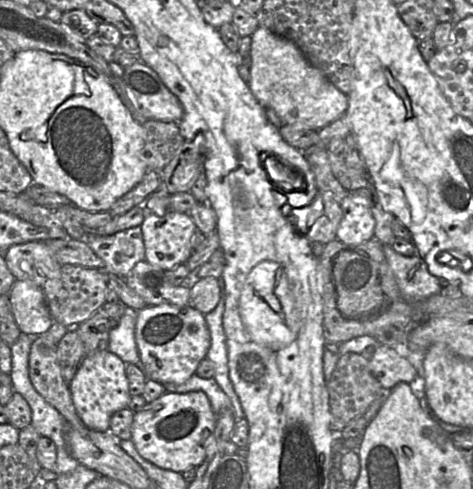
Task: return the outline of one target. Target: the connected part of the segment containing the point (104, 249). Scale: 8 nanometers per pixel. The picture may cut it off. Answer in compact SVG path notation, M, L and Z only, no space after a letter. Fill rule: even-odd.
M141 225L99 236L93 232L86 236L93 252L105 263L105 269L125 278L133 267L145 260L145 245Z

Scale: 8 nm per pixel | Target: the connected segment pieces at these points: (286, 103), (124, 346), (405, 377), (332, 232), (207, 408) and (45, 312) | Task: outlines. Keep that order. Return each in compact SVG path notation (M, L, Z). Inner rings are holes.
M259 26L251 36L250 60L251 92L262 107L273 108L284 125L318 131L346 113L348 96L313 66L290 39Z
M126 307L118 326L109 332L108 351L117 355L124 363L136 365L144 372L144 365L138 352L135 330L138 311Z
M385 345L376 348L369 365L372 374L385 390L391 390L401 382L409 384L417 377L417 371L409 360Z
M318 192L309 205L291 209L289 222L309 242L325 245L337 239L336 232L341 218L341 204L330 193Z
M202 391L166 392L134 414L131 441L145 460L159 468L182 473L197 468L205 459L206 448L214 438L216 416Z
M15 280L9 291L9 300L15 322L21 333L45 334L52 323L44 292L28 280Z

